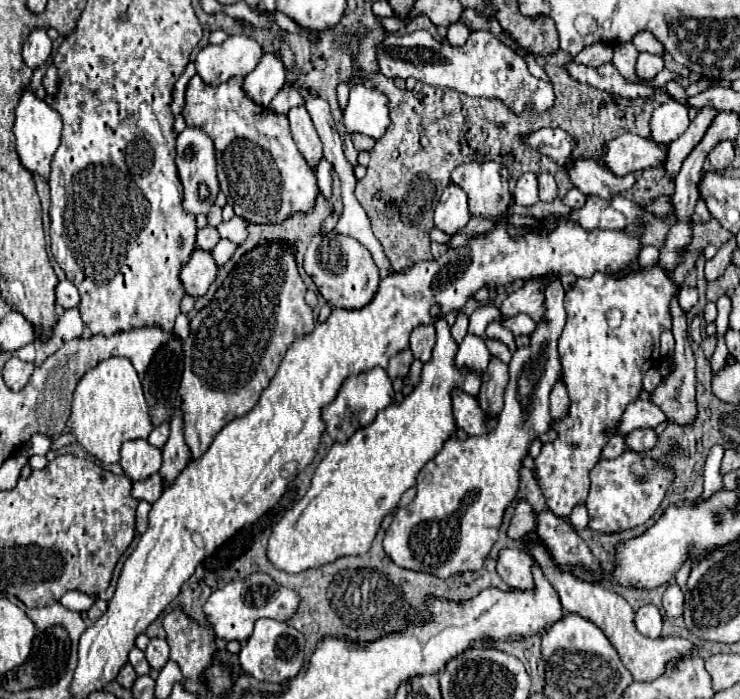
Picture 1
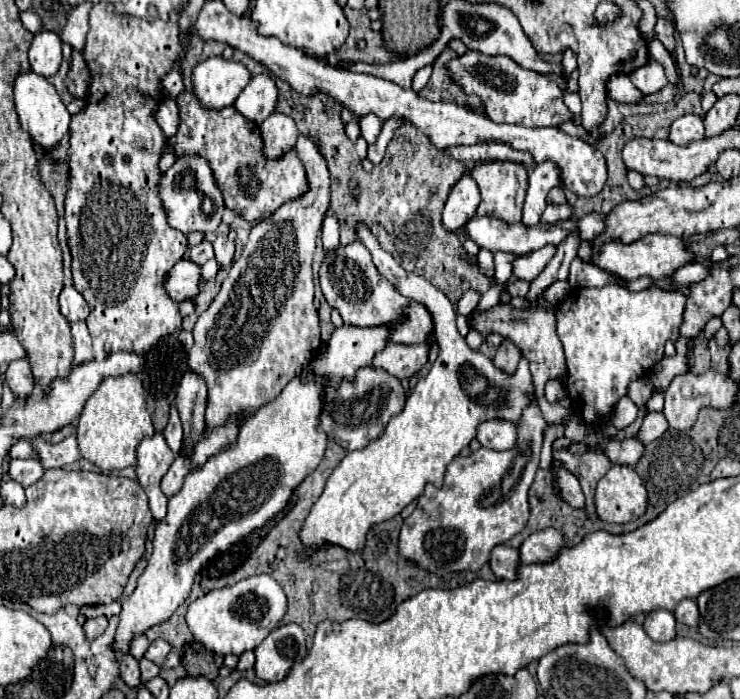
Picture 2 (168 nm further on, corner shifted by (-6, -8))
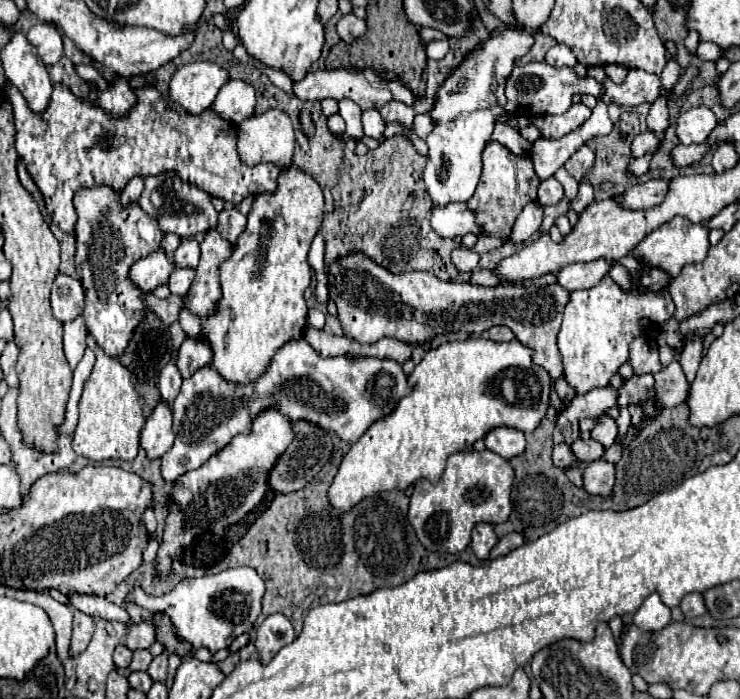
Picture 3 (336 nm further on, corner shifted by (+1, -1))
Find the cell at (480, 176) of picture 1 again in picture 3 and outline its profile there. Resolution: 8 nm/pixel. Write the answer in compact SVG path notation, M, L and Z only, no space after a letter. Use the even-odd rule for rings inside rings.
M489 142L483 150L483 174L477 184L475 194L467 200L467 208L475 214L477 224L483 228L483 236L497 236L505 240L511 232L511 226L525 204L537 200L539 178L533 172L531 158L511 154L503 144Z

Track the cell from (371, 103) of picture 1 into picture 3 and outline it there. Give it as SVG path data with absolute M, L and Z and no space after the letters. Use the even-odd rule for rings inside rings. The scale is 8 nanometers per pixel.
M377 108L363 112L363 128L365 128L365 136L375 138L377 142L385 142L385 134L383 134L385 132L385 120Z

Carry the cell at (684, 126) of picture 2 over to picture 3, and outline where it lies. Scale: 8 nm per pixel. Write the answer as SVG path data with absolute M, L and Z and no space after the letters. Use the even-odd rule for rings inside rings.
M697 106L697 108L681 112L679 122L677 122L677 136L681 144L685 146L703 144L717 126L719 122L713 110L705 106Z

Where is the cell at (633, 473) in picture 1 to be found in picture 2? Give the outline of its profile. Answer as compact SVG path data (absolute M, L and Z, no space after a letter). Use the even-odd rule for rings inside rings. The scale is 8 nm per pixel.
M614 465L596 487L596 511L604 523L630 523L648 509L648 491L630 465Z

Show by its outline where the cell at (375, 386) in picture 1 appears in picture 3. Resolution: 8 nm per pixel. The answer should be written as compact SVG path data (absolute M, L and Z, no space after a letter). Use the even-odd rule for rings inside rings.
M305 338L291 340L283 348L275 352L271 358L269 368L253 382L249 384L235 384L231 380L225 380L211 364L199 368L193 376L185 378L181 384L179 396L173 400L173 416L175 416L175 442L173 446L163 454L161 458L161 472L165 482L175 482L179 476L183 476L189 470L199 468L205 464L215 452L219 452L223 446L231 442L237 434L249 434L253 420L263 410L277 410L283 416L291 420L311 420L313 424L319 424L325 430L337 432L347 442L357 442L367 428L377 422L379 418L391 414L399 400L409 392L407 376L399 362L389 358L371 358L371 356L359 356L355 360L347 360L345 356L337 358L321 358Z

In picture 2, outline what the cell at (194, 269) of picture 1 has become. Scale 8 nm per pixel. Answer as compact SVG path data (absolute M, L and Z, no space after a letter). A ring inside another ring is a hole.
M182 259L182 263L174 265L174 271L170 271L170 279L166 281L166 291L170 291L170 297L176 303L194 299L202 289L202 267L196 265L190 259Z

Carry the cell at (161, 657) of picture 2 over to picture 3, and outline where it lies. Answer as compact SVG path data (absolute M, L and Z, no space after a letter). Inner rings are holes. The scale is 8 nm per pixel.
M139 622L133 624L127 632L127 640L125 646L129 650L137 650L137 648L149 648L155 642L155 630L149 622Z

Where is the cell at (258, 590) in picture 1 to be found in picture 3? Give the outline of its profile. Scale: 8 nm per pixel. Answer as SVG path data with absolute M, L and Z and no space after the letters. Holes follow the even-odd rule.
M229 568L213 576L185 578L163 596L147 596L136 587L127 596L127 601L139 604L149 612L169 614L175 632L193 648L205 646L209 652L217 652L227 648L239 634L253 628L257 616L261 614L263 592L265 584L253 568Z

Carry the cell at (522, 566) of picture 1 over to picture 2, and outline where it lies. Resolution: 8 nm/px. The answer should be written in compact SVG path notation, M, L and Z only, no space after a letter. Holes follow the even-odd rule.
M498 545L492 555L490 555L490 567L498 579L516 579L518 577L518 567L520 567L520 553L518 549Z

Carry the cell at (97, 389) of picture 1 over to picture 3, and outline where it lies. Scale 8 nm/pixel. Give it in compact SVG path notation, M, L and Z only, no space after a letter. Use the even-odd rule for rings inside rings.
M93 346L93 350L97 354L97 362L89 380L85 382L79 402L79 424L73 434L73 448L79 456L85 456L93 462L109 458L135 460L139 452L139 434L143 430L145 418L141 414L141 404L131 374L117 358L107 356L99 346Z

